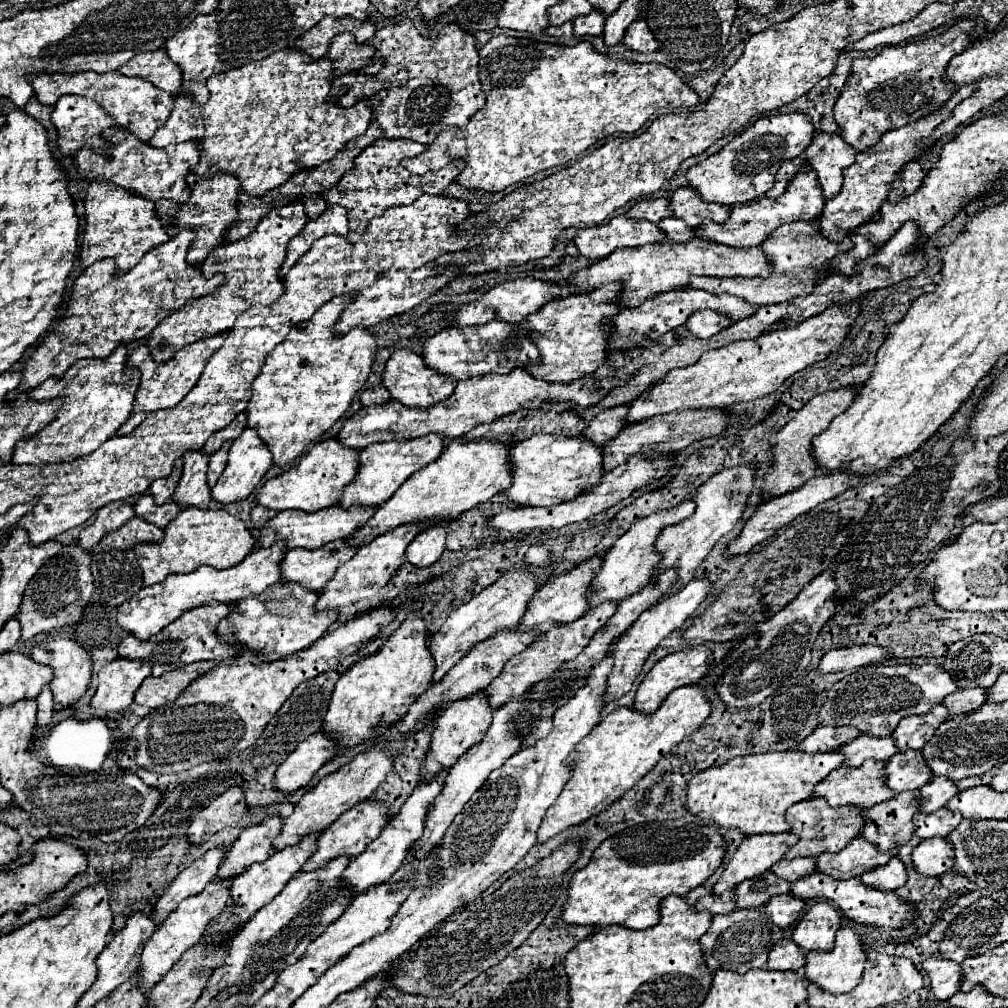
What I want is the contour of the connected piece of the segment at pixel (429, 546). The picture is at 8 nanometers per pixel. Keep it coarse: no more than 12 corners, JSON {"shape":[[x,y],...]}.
{"shape":[[423,528],[407,546],[407,560],[425,568],[445,550],[445,528]]}

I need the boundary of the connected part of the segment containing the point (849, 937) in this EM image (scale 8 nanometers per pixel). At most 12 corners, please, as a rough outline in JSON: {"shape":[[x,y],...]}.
{"shape":[[851,928],[805,954],[805,978],[841,994],[859,984],[865,952]]}

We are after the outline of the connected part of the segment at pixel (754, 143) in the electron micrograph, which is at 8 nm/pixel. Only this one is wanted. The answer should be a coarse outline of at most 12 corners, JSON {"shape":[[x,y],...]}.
{"shape":[[807,114],[763,116],[689,168],[709,202],[761,198],[813,138]]}

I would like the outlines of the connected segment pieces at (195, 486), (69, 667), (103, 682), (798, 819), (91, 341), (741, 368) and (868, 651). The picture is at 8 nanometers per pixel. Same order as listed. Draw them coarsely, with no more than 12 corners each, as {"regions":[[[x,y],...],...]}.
{"regions":[[[189,450],[173,494],[181,508],[209,508],[209,454]],[[49,634],[31,658],[53,668],[55,702],[71,706],[89,688],[91,656]],[[117,658],[99,670],[95,710],[125,710],[151,664]],[[819,798],[785,818],[799,842],[785,854],[839,852],[859,834],[859,808]],[[183,228],[117,272],[75,280],[61,322],[7,398],[149,336],[169,310],[221,286],[185,262]],[[857,304],[705,352],[627,420],[767,396],[837,352]],[[879,646],[829,650],[817,666],[819,674],[883,662],[889,652]]]}

